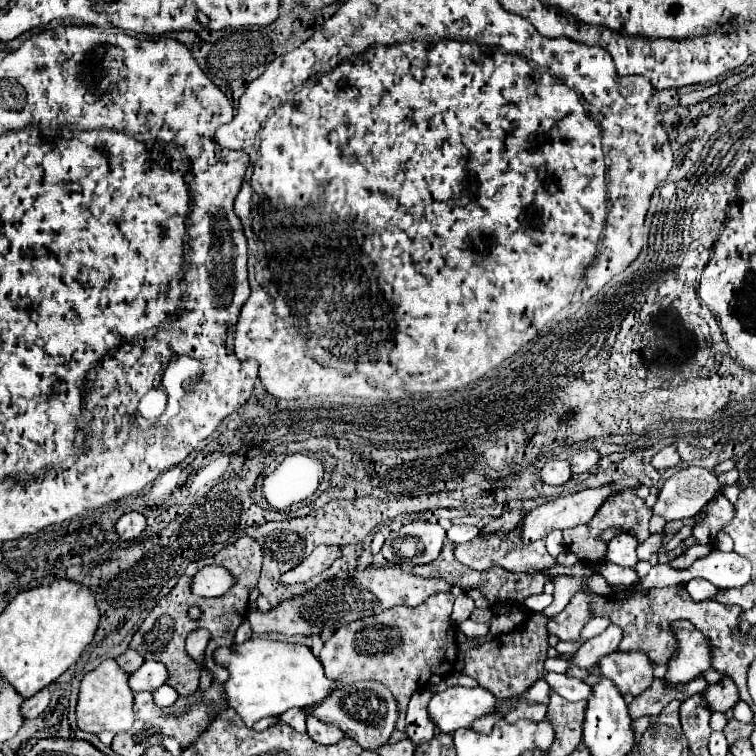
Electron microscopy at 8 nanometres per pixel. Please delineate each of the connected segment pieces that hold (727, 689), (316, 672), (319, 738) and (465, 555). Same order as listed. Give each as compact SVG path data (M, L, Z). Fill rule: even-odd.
M725 679L717 685L709 685L703 693L703 701L713 713L727 713L733 707L733 703L739 701L737 687L731 679Z
M249 639L241 645L217 649L215 661L229 669L231 675L225 683L227 701L249 727L263 717L283 715L287 709L295 709L295 707L305 709L305 707L313 707L315 703L319 705L327 695L331 695L337 689L337 681L325 677L321 661L311 653L311 649L307 645L299 645L299 643L281 643L281 641L271 641L271 639Z
M307 717L307 733L311 735L313 741L317 741L321 745L333 745L343 739L343 735L341 735L341 731L337 731L337 727L329 727L329 725L321 723L317 717Z
M511 531L507 535L477 535L473 541L469 543L463 543L463 545L455 545L455 559L471 569L477 569L477 571L485 571L485 569L491 569L495 565L511 571L511 573L537 573L537 571L543 571L543 569L549 569L553 567L557 561L555 557L551 557L545 549L545 543L543 541L535 541L533 545L521 545L517 541L517 531Z

